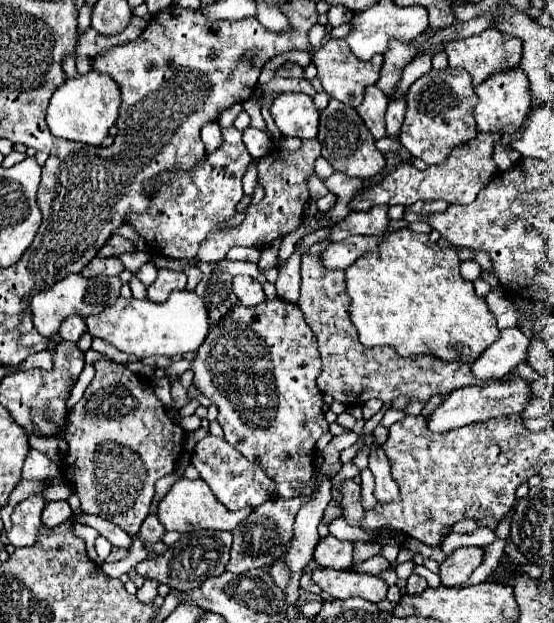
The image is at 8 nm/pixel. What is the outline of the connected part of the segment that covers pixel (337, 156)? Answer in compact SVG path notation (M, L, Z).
M335 99L329 101L327 109L321 113L319 119L319 135L317 141L321 143L321 157L327 159L335 171L341 171L349 177L369 179L377 175L385 167L385 157L377 151L373 135L369 135L369 129L357 115L353 107L347 107L345 103L339 103Z

